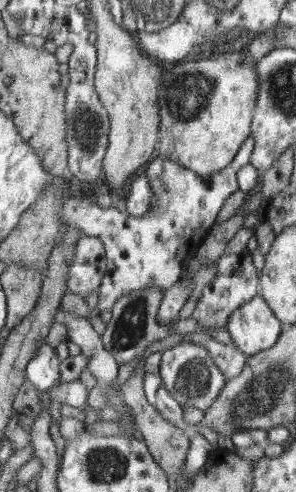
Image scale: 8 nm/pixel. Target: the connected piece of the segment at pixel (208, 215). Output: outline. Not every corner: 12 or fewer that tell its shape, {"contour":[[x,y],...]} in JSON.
{"contour":[[249,135],[201,178],[163,155],[144,174],[145,216],[65,204],[63,225],[105,244],[97,314],[176,285],[212,228]]}

